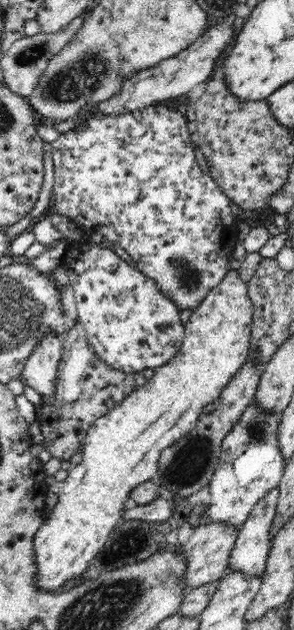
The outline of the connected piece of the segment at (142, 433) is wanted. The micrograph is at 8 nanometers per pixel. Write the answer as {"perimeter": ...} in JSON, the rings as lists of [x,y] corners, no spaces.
{"perimeter":[[[230,268],[225,278],[192,311],[178,353],[168,363],[148,373],[147,382],[130,397],[94,421],[82,443],[82,461],[68,470],[64,481],[58,481],[52,475],[46,477],[47,489],[58,494],[58,503],[50,509],[50,517],[34,536],[37,587],[56,592],[66,580],[84,573],[90,567],[90,561],[100,553],[100,547],[108,541],[112,530],[122,520],[126,511],[124,503],[131,491],[158,475],[161,451],[172,447],[196,427],[203,416],[202,409],[222,397],[225,387],[250,357],[253,311],[248,282],[242,280],[238,269]]]}

